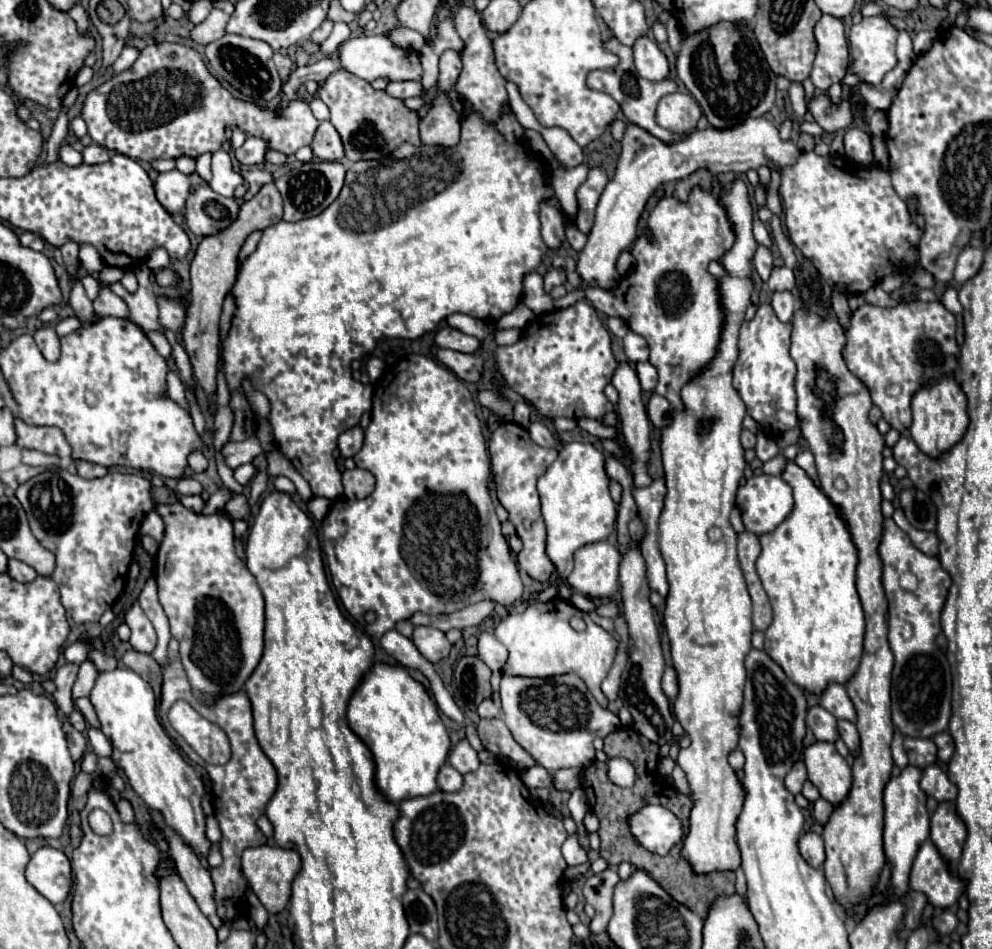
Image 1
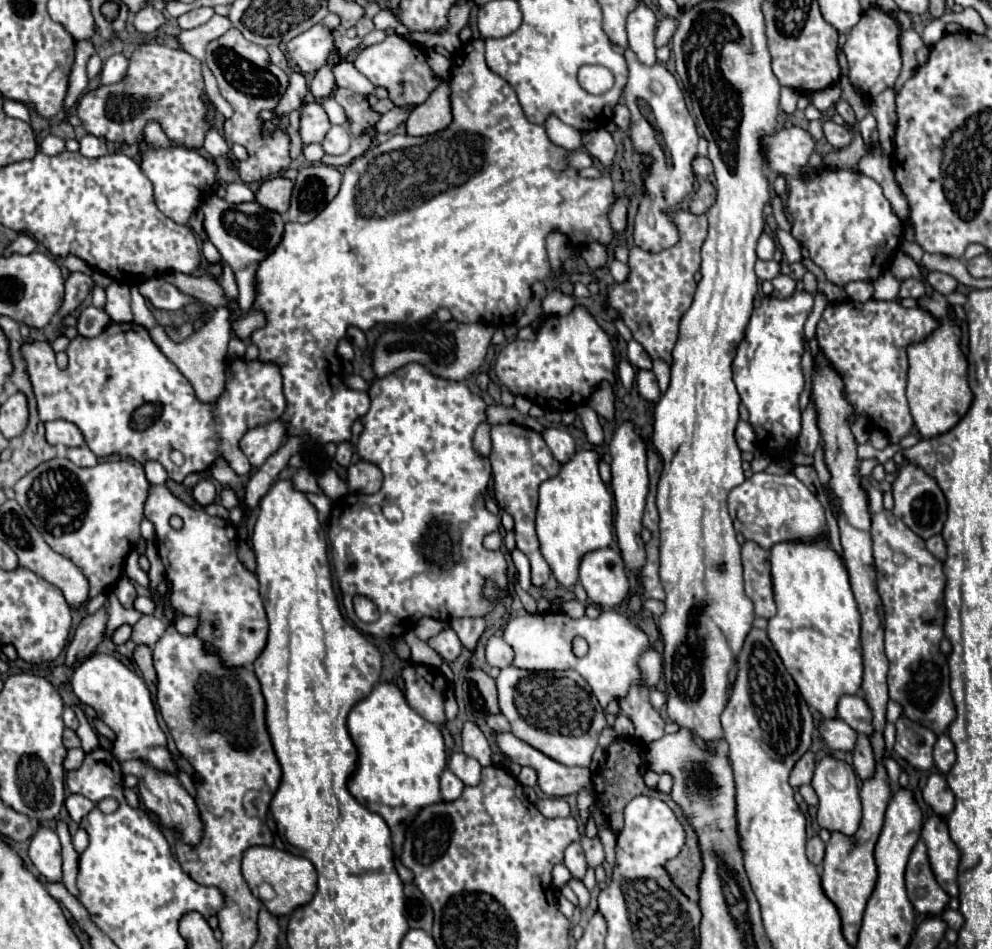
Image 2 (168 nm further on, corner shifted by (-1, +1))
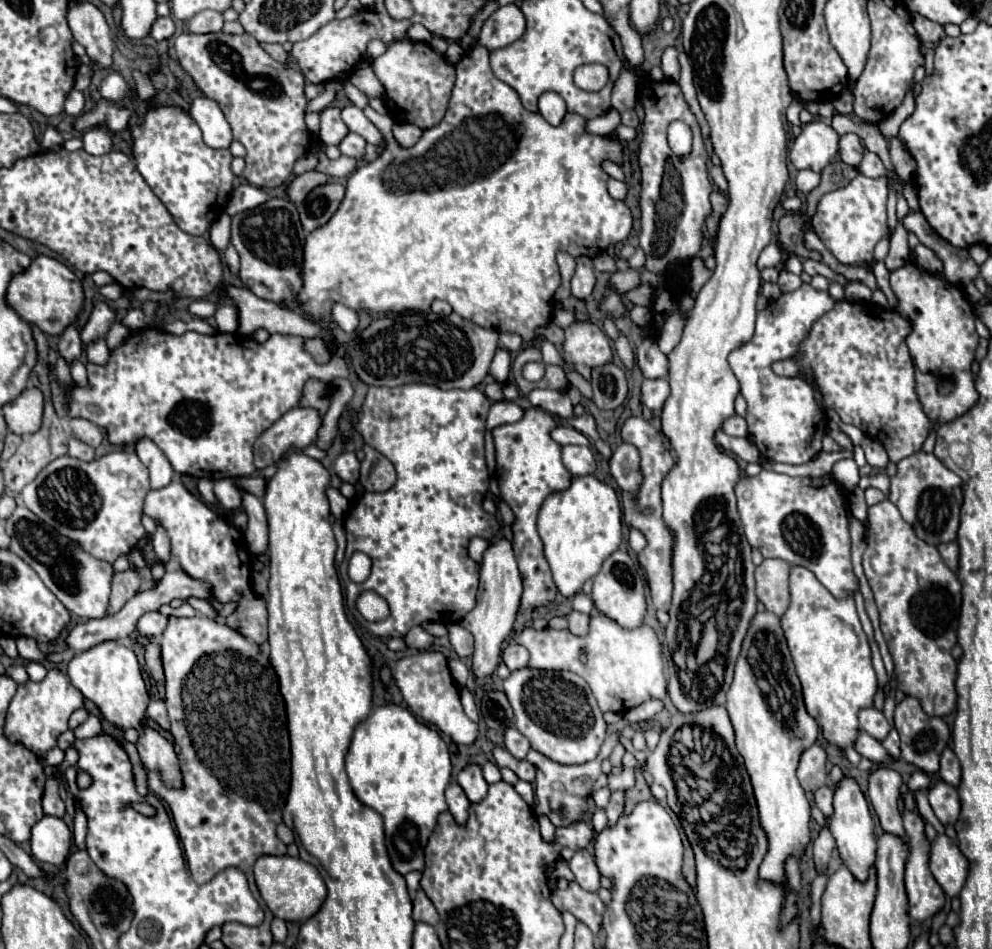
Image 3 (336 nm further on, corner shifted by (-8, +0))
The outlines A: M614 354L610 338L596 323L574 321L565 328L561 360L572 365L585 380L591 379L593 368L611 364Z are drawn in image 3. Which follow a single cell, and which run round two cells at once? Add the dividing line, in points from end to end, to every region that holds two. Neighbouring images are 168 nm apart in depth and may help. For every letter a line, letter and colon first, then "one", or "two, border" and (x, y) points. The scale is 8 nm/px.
A: one

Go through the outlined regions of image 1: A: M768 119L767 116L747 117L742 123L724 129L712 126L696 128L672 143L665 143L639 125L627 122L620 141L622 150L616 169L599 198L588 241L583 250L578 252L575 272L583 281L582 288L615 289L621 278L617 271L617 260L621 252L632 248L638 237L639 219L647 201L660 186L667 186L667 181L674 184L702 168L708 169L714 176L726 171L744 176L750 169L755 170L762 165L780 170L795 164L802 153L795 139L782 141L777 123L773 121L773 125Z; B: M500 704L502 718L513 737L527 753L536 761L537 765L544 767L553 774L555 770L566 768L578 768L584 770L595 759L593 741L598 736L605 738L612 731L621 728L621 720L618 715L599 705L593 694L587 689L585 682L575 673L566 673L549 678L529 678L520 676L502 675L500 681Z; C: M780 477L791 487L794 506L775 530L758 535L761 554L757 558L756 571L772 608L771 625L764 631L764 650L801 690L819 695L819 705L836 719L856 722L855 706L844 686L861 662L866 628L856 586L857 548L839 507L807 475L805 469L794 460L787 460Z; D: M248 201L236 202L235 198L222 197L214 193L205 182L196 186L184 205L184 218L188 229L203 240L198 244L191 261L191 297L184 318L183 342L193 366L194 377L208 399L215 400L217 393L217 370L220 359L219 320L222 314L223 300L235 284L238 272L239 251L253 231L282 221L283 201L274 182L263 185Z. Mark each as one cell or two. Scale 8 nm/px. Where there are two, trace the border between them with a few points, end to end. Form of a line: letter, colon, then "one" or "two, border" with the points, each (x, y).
A: one
B: one
C: two, border (843, 686), (838, 682), (831, 682), (818, 694)
D: two, border (240, 203), (238, 212), (233, 220), (224, 228), (203, 238)

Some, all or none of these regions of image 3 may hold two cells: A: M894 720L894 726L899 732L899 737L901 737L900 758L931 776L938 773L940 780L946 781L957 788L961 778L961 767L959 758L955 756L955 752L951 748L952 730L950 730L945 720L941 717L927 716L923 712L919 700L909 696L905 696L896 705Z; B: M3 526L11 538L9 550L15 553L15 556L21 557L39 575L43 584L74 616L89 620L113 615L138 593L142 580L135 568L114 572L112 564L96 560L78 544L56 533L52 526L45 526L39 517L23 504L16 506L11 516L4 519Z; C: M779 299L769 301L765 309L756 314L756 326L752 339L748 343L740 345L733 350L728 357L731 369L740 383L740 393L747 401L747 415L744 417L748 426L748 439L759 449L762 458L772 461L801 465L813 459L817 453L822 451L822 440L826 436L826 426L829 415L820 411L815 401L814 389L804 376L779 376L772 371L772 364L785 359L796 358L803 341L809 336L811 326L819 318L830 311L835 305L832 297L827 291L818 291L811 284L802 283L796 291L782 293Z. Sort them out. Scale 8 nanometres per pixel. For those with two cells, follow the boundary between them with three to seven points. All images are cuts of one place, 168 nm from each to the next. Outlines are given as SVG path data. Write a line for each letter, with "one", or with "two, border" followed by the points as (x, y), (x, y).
A: two, border (950, 745), (940, 753), (937, 772)
B: two, border (114, 572), (111, 577), (111, 587), (105, 609), (106, 615)
C: one

